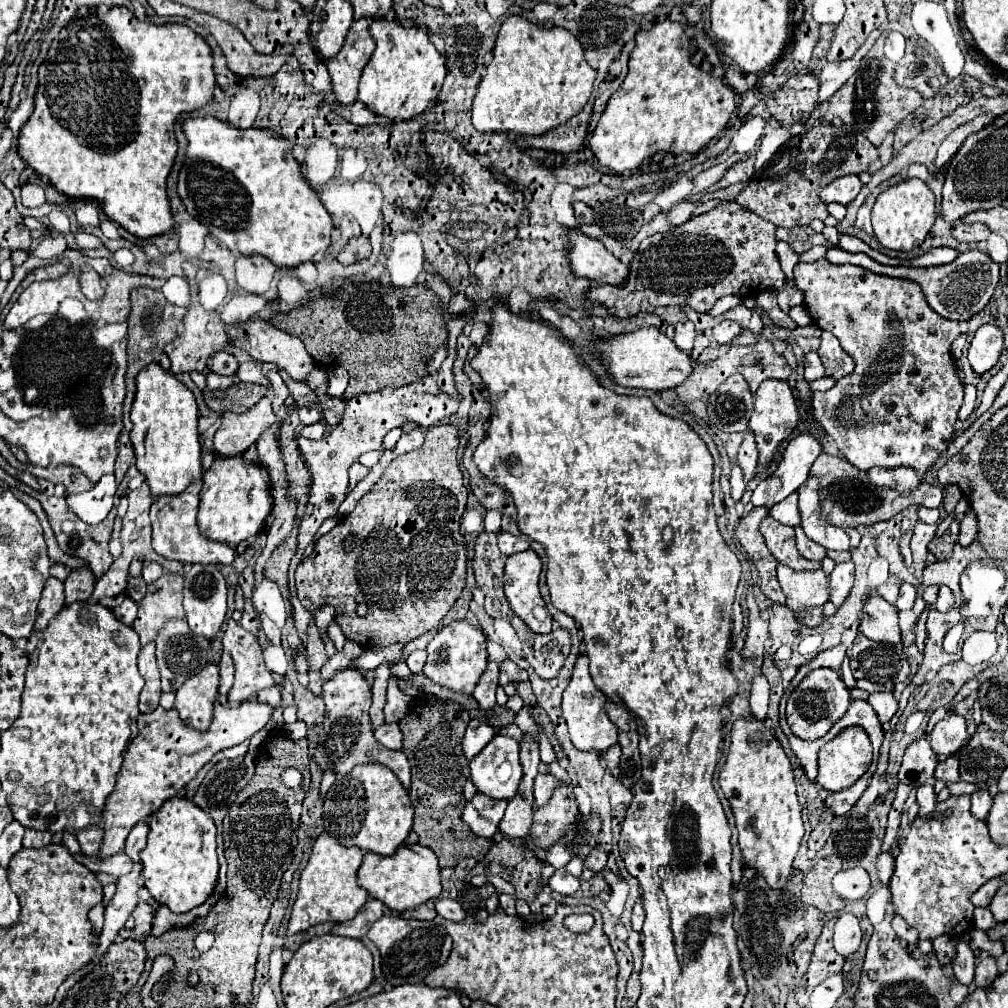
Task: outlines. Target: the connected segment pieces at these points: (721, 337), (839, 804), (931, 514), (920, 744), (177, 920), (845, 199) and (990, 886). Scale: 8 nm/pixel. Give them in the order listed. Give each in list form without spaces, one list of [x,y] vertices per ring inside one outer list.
[[[722,321],[720,325],[716,325],[714,329],[712,329],[712,333],[714,333],[714,339],[722,345],[722,343],[730,343],[732,339],[734,339],[734,335],[738,335],[742,331],[742,327],[738,325],[738,323],[734,323],[734,321]]]
[[[872,763],[870,769],[866,771],[866,775],[864,775],[862,779],[858,779],[858,781],[856,781],[852,787],[848,787],[846,791],[830,793],[830,795],[826,797],[826,801],[824,801],[824,803],[826,803],[826,809],[832,811],[834,815],[844,815],[846,811],[850,811],[852,805],[860,799],[860,795],[862,795],[864,789],[868,787],[868,779],[872,777],[874,769],[876,769],[876,763]]]
[[[924,505],[916,507],[916,515],[918,515],[918,521],[924,521],[924,523],[936,523],[938,521],[938,509],[928,509]]]
[[[920,737],[918,741],[908,745],[902,767],[898,771],[898,779],[906,785],[920,787],[934,777],[936,765],[938,765],[936,753],[932,753],[932,747],[928,745],[926,737]]]
[[[212,895],[204,905],[194,907],[188,913],[172,913],[166,905],[160,905],[154,913],[154,923],[152,923],[152,935],[162,935],[166,929],[174,929],[174,927],[186,927],[192,925],[196,919],[206,917],[208,911],[214,907],[214,903],[218,901],[218,895]]]
[[[844,175],[832,181],[828,187],[824,187],[820,193],[820,199],[826,203],[834,201],[834,203],[848,205],[856,199],[860,189],[862,189],[862,181],[858,179],[858,175]]]
[[[990,879],[988,883],[984,883],[972,897],[970,901],[976,905],[976,907],[988,907],[992,897],[996,895],[996,889],[998,889],[998,881],[996,879]]]

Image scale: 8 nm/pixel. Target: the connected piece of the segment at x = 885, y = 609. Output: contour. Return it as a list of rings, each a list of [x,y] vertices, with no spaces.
[[[878,595],[872,599],[866,599],[862,609],[860,633],[864,633],[866,637],[878,643],[888,643],[888,645],[900,643],[896,609]]]

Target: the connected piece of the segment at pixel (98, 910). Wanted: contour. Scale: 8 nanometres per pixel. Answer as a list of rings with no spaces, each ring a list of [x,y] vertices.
[[[98,903],[96,907],[92,907],[90,909],[90,913],[88,913],[88,919],[90,919],[90,923],[94,925],[94,937],[100,937],[100,931],[102,931],[102,921],[104,921],[104,907],[102,907],[102,903]]]

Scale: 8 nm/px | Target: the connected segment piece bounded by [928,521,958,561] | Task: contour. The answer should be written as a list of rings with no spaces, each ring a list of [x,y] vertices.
[[[952,521],[952,525],[948,527],[948,531],[942,535],[942,537],[936,537],[928,547],[930,547],[930,553],[940,561],[946,561],[950,555],[952,555],[952,549],[958,541],[958,521]]]

